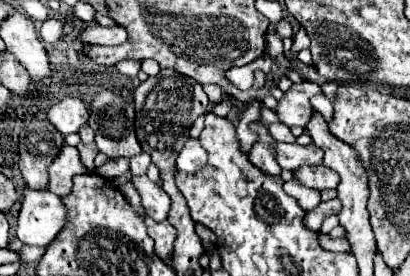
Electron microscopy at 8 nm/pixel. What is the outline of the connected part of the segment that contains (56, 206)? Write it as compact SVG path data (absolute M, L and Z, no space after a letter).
M24 186L22 208L18 214L16 236L28 246L48 246L66 224L62 200L50 190L32 190Z

